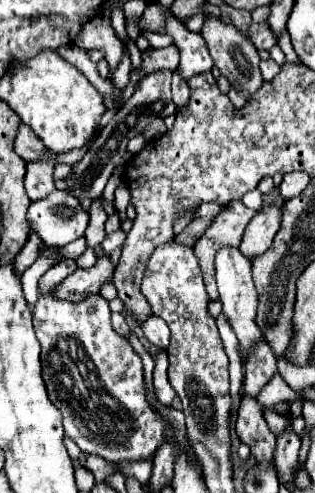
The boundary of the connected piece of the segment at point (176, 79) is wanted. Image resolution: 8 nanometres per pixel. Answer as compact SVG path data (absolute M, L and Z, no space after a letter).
M176 69L172 73L174 73L172 75L172 101L178 105L178 109L182 109L188 103L188 95L190 95L188 81L184 81L180 73L176 73Z

